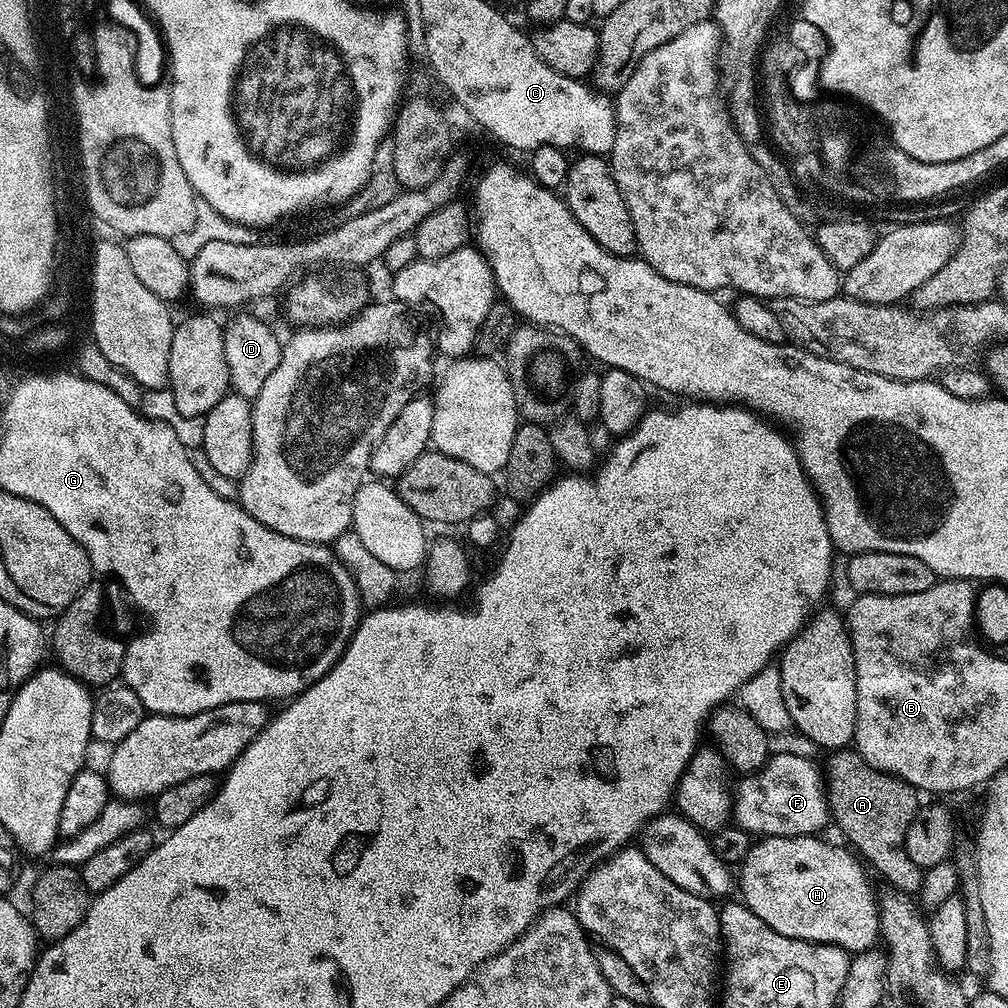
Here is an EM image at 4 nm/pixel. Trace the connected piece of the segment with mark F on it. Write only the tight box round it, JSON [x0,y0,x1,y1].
[734,753,830,836]

